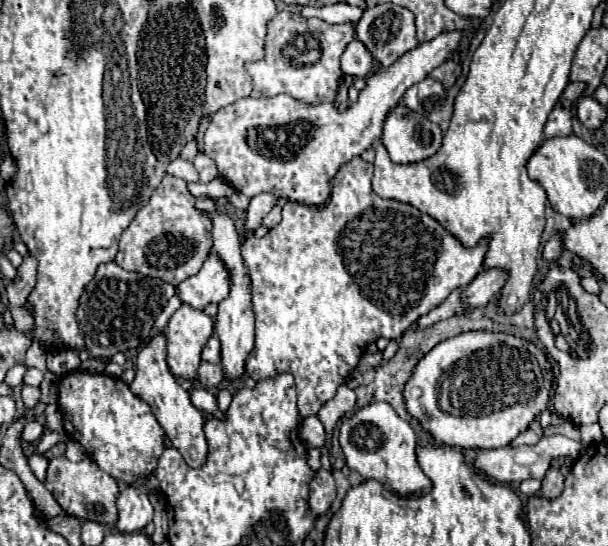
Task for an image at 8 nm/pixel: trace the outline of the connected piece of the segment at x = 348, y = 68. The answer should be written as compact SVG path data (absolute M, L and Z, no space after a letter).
M354 39L346 51L342 53L342 71L352 77L366 77L368 71L374 65L372 53L366 49L366 45L358 39Z

